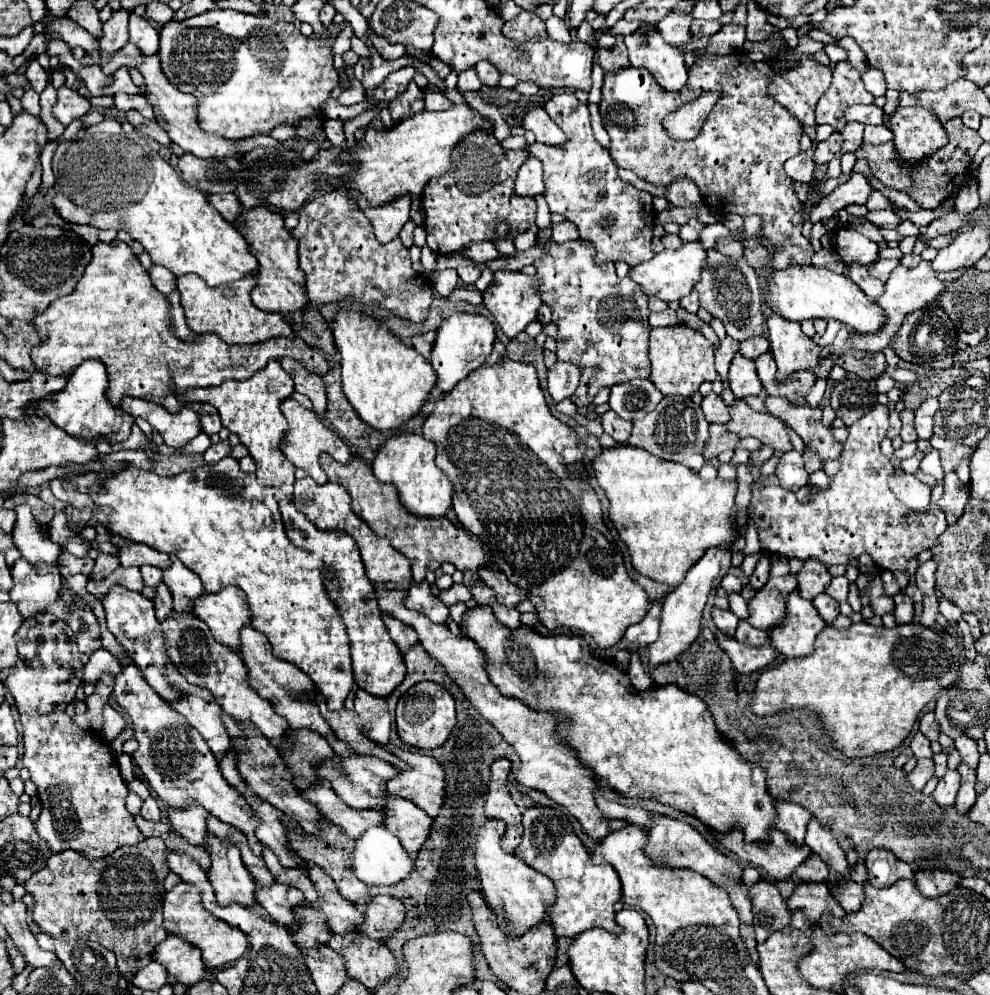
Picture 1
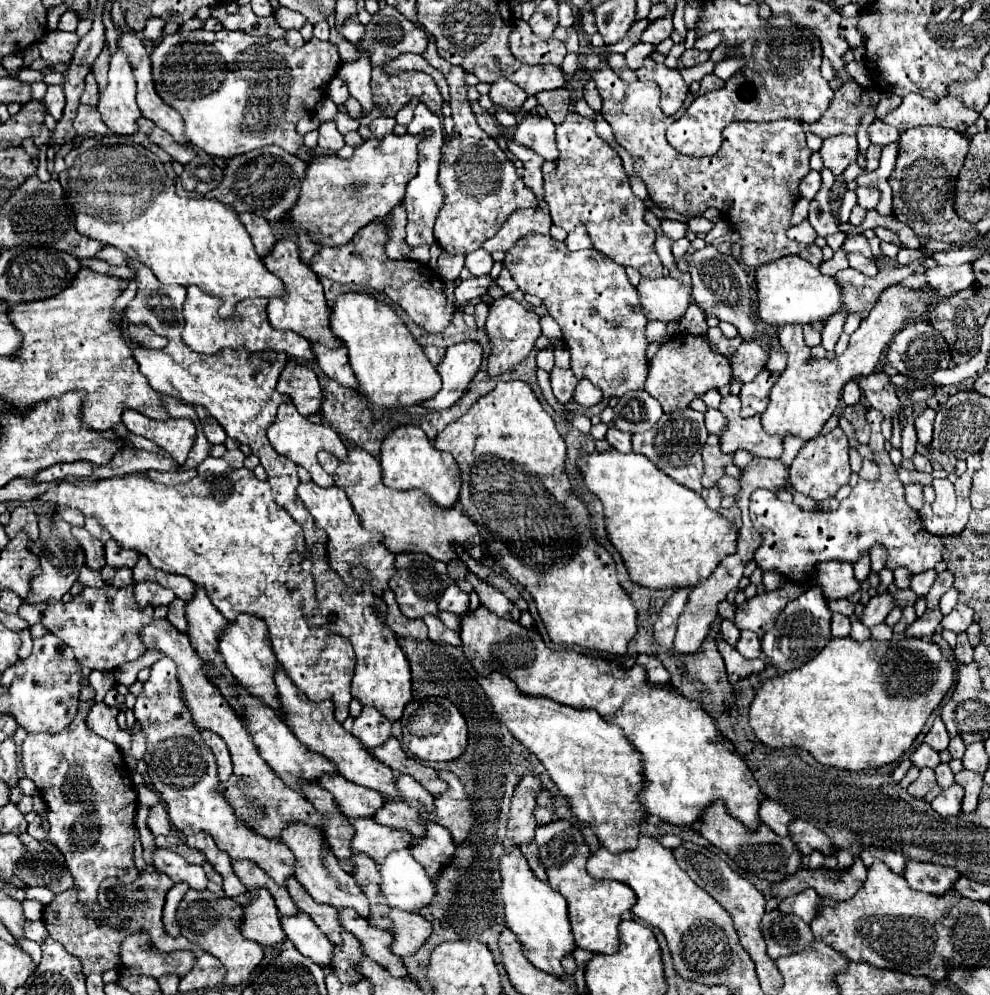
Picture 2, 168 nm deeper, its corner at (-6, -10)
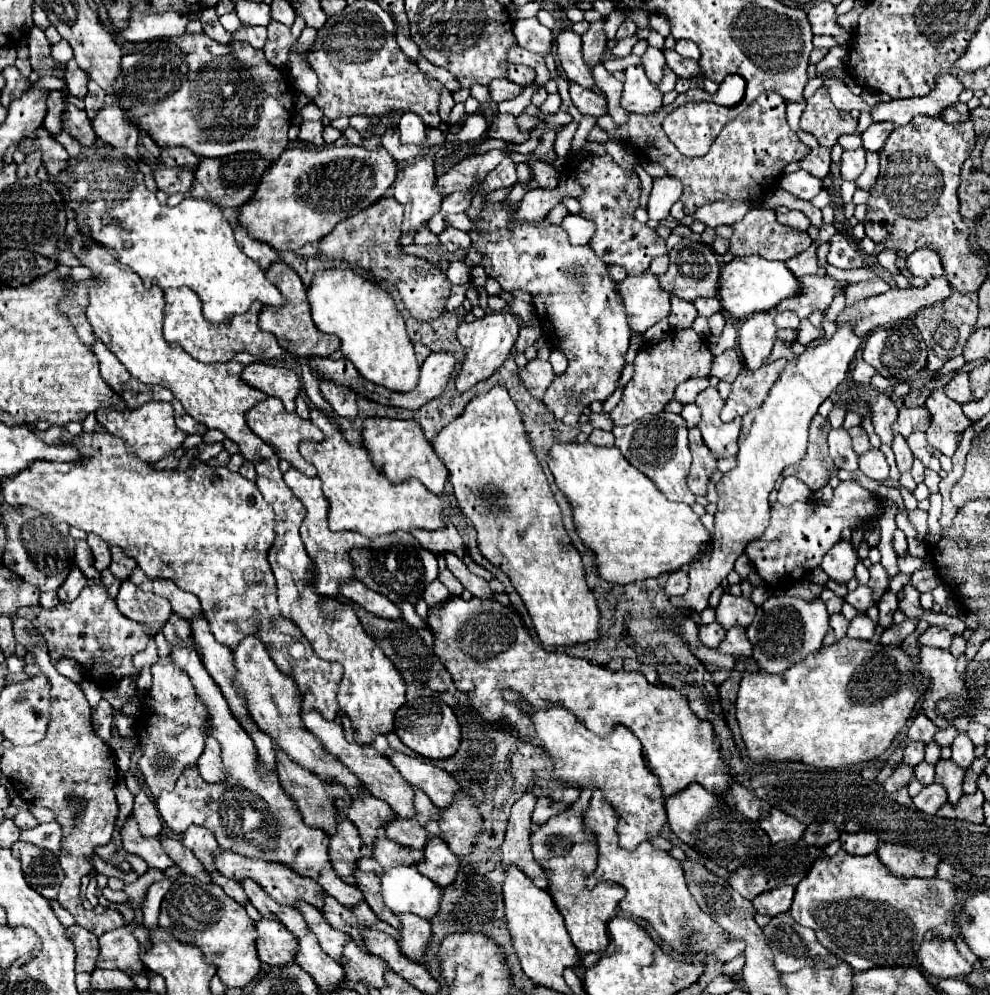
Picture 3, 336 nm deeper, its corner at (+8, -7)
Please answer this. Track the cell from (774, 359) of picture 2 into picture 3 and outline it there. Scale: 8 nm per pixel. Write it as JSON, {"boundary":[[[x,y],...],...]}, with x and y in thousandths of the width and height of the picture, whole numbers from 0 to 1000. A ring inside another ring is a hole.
{"boundary":[[[763,315],[761,319],[753,321],[746,331],[746,351],[753,359],[755,371],[763,373],[771,367],[771,363],[781,351],[783,335],[785,329],[781,325],[779,315]]]}

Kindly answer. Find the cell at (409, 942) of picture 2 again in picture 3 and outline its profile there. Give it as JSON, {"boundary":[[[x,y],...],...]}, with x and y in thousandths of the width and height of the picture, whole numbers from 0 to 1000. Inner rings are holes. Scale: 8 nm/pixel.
{"boundary":[[[405,918],[401,922],[407,928],[405,946],[403,946],[407,958],[413,964],[425,968],[427,962],[429,962],[433,944],[435,944],[435,928],[431,924],[425,924],[421,920],[415,920],[415,918]]]}

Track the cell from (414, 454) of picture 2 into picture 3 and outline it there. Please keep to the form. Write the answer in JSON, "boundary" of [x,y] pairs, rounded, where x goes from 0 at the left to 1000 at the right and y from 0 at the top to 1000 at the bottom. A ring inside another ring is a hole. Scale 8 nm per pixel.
{"boundary":[[[385,419],[369,421],[367,447],[373,451],[379,469],[383,473],[387,473],[387,477],[393,483],[403,485],[403,483],[417,479],[417,481],[423,481],[431,493],[435,493],[439,497],[447,495],[447,487],[454,479],[452,469],[441,459],[437,447],[429,441],[427,431],[421,423],[403,423],[403,421],[385,421]]]}

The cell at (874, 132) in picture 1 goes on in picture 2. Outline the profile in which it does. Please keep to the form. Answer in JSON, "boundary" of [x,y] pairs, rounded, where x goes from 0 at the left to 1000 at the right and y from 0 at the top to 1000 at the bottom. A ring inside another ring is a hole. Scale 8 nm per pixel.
{"boundary":[[[880,145],[876,151],[876,171],[886,171],[888,167],[888,157],[890,157],[890,149],[886,145]]]}

